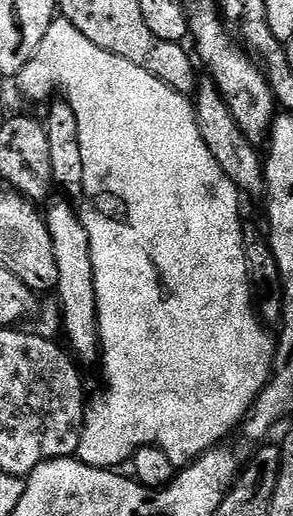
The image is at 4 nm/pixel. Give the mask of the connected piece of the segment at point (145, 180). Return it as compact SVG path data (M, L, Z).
M62 16L56 17L55 23L45 32L45 40L33 52L33 60L25 64L20 72L17 85L23 94L33 101L42 98L51 100L60 90L62 97L73 108L73 116L77 116L77 132L81 132L81 161L85 163L85 184L83 192L85 202L91 207L82 211L81 217L85 224L85 232L89 232L89 244L93 252L93 276L97 284L97 312L99 313L99 344L101 347L101 367L103 378L107 381L107 391L103 398L95 402L95 407L85 414L81 440L77 457L80 462L90 466L119 468L122 462L130 463L135 454L143 446L159 446L173 460L176 468L182 468L189 462L200 458L207 450L213 450L224 441L223 438L231 429L238 427L246 418L251 406L259 399L259 394L271 380L271 371L275 365L276 339L261 321L256 308L249 272L245 264L245 248L243 247L244 219L239 219L239 198L241 191L221 172L221 164L213 160L213 152L205 148L205 140L201 140L201 132L197 128L195 107L192 99L186 94L179 94L166 86L157 76L145 72L145 68L137 68L137 64L129 64L129 60L121 60L121 56L113 56L97 44L85 40L69 20Z

